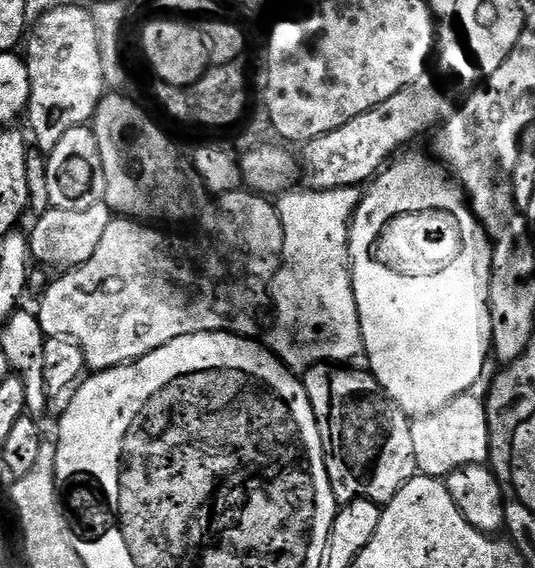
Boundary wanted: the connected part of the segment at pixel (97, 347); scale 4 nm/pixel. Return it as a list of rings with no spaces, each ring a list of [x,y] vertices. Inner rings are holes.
[[[241,190],[238,192],[227,192],[225,196],[219,197],[215,201],[216,205],[205,214],[200,220],[200,241],[195,244],[192,240],[176,240],[172,236],[167,236],[164,232],[159,232],[159,227],[149,226],[136,218],[114,218],[110,226],[106,226],[106,231],[102,238],[98,238],[98,250],[94,250],[90,262],[82,262],[82,266],[69,268],[44,292],[44,297],[40,300],[38,315],[40,318],[40,328],[45,337],[62,336],[73,341],[80,350],[83,363],[92,372],[105,372],[107,368],[117,368],[123,364],[134,364],[141,360],[146,354],[158,350],[166,342],[174,338],[182,338],[186,334],[198,334],[199,332],[235,332],[238,336],[251,337],[252,331],[256,328],[256,311],[270,300],[270,285],[276,278],[276,271],[280,268],[280,258],[284,250],[284,227],[276,213],[275,203],[263,194],[257,194],[251,190]]]

